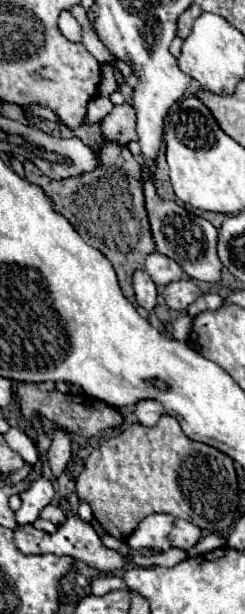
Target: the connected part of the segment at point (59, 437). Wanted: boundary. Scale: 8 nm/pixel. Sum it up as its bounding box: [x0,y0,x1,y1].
[47,427,73,477]

